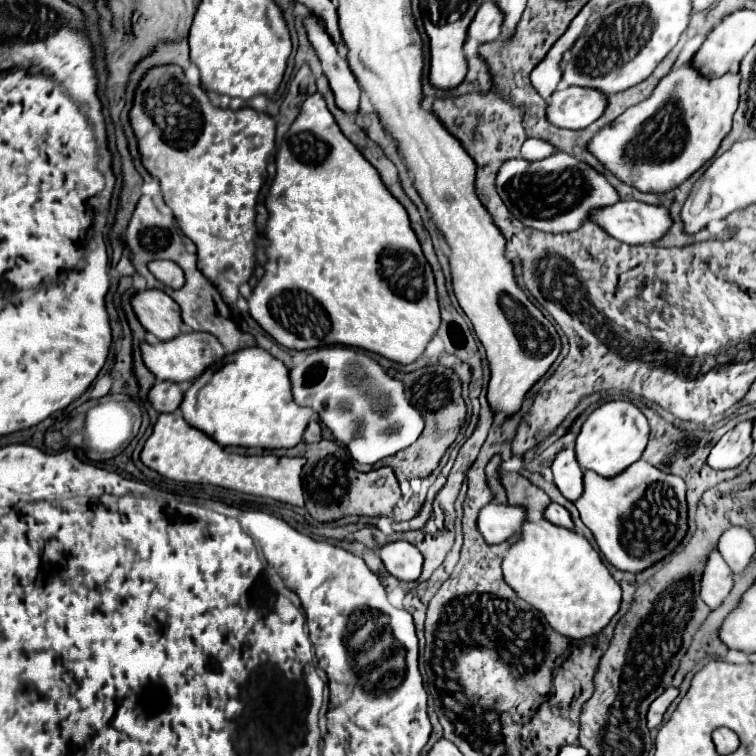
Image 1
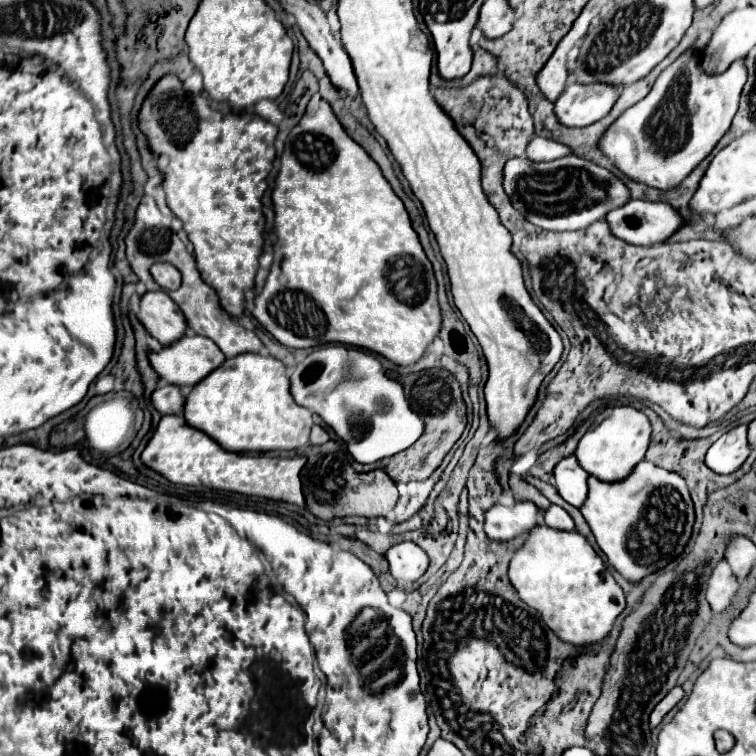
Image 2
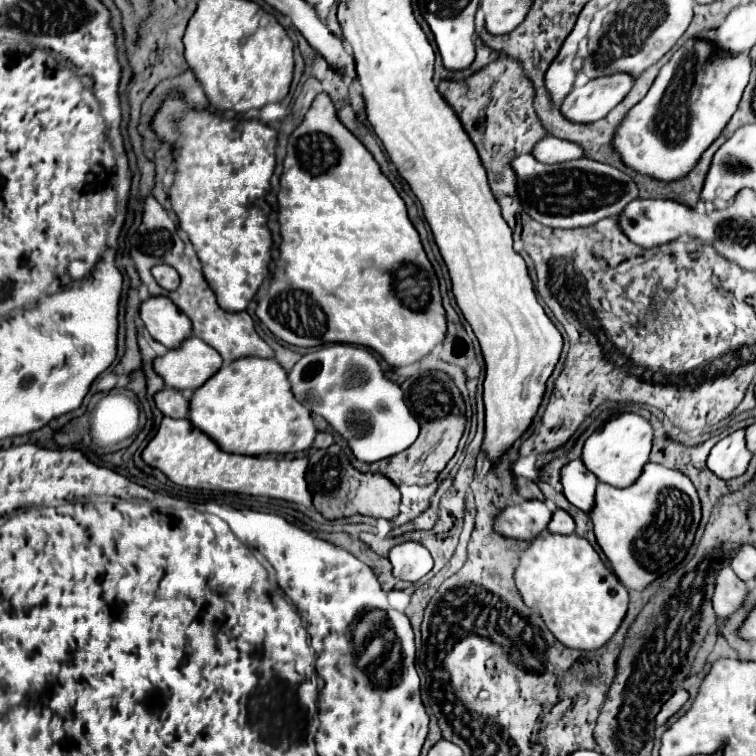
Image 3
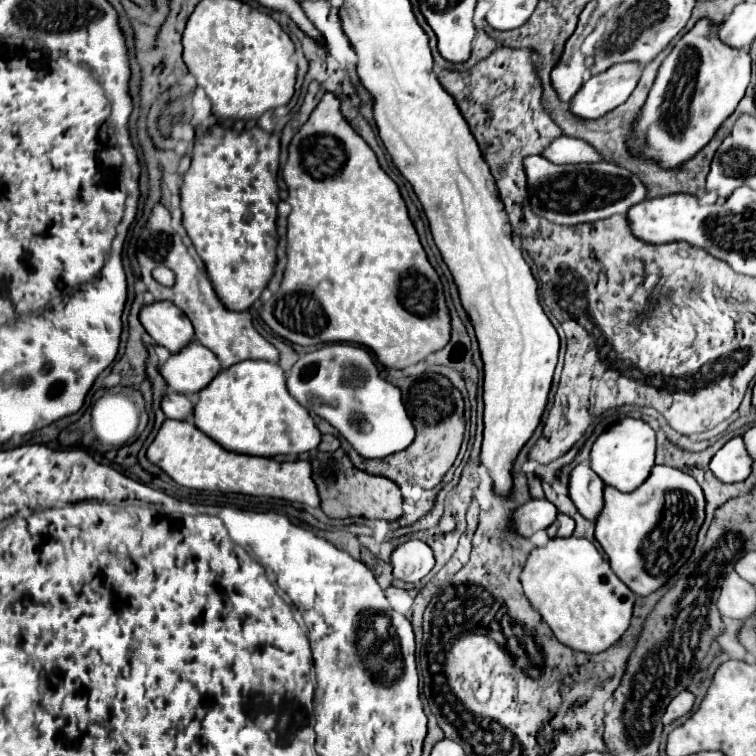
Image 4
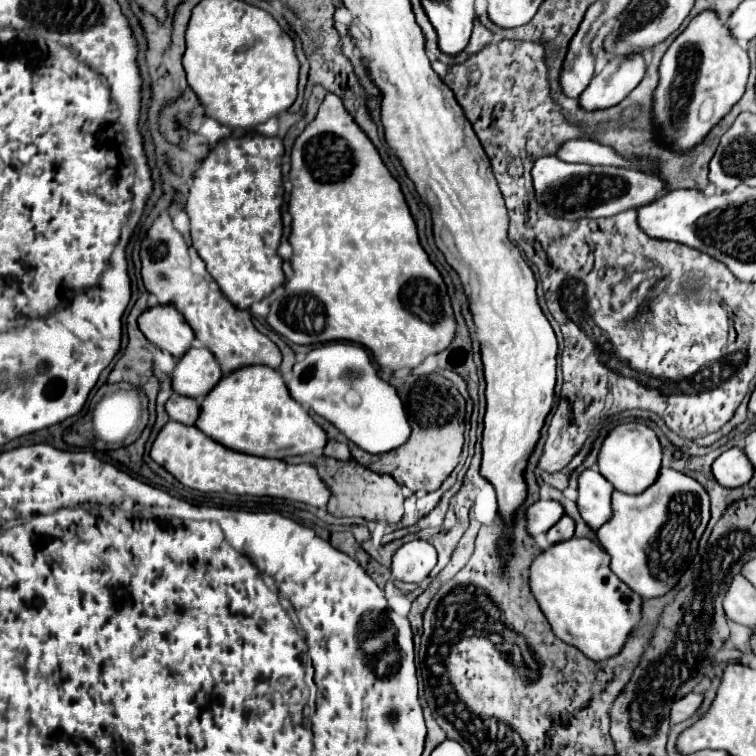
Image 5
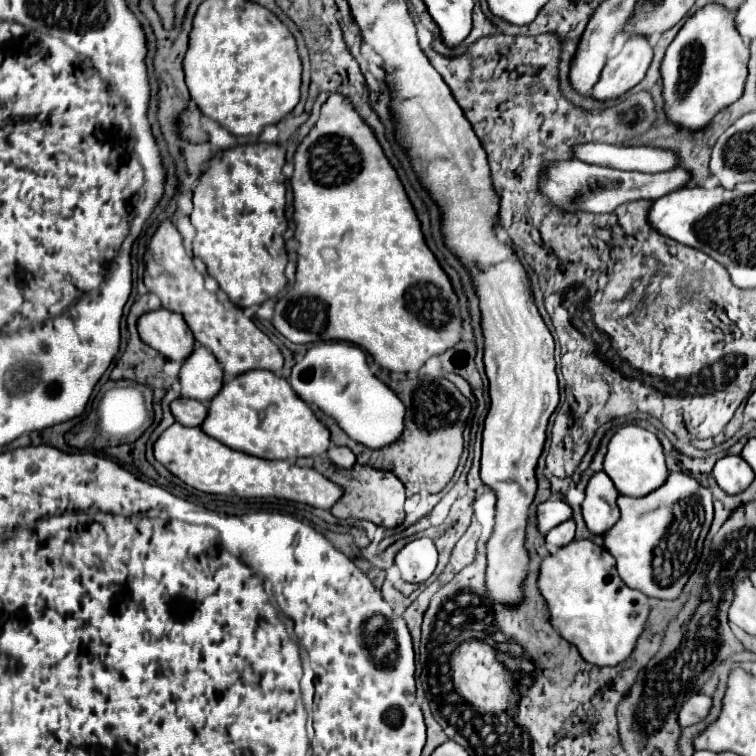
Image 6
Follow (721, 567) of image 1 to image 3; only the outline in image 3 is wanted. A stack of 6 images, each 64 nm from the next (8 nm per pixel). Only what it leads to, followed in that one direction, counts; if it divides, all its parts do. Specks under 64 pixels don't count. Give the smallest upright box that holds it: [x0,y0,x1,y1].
[712,568,748,618]

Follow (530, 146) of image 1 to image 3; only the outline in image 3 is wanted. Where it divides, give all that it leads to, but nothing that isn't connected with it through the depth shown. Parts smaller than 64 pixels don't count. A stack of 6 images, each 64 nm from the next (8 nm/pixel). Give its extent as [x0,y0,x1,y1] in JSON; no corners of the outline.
[532,136,584,164]

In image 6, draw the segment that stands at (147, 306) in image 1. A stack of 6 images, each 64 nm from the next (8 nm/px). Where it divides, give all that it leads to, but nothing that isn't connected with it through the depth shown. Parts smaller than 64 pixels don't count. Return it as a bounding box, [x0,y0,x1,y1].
[138,308,194,362]

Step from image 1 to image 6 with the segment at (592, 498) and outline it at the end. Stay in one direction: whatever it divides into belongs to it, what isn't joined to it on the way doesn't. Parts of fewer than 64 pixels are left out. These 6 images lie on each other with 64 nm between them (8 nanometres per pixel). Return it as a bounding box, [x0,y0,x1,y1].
[604,472,712,600]

